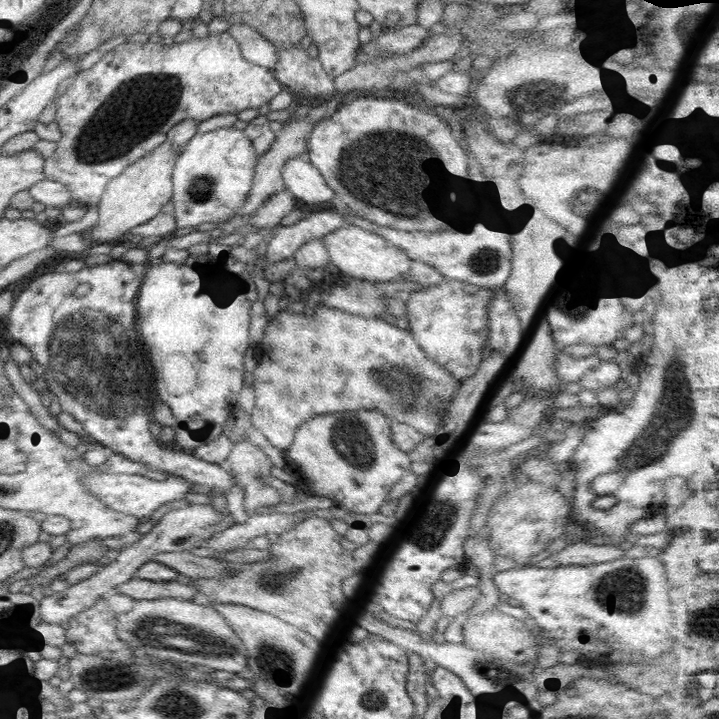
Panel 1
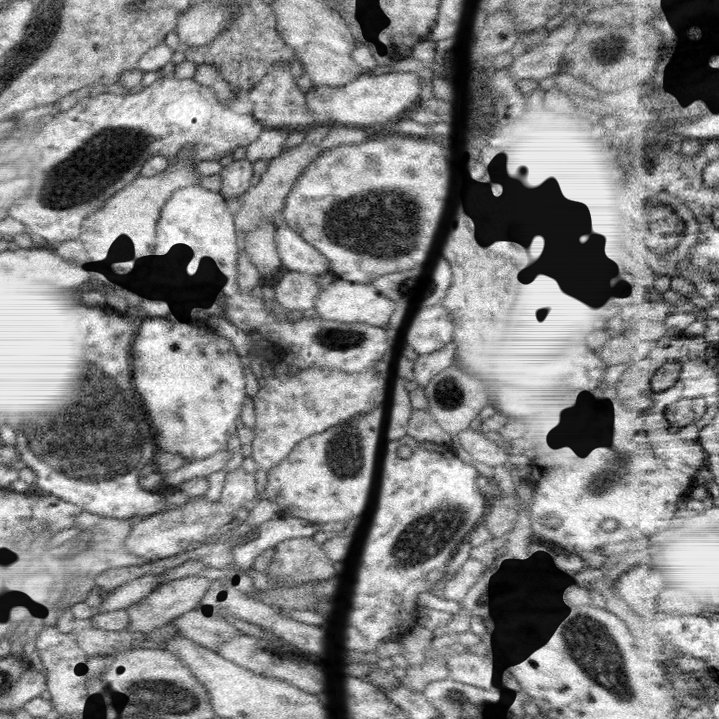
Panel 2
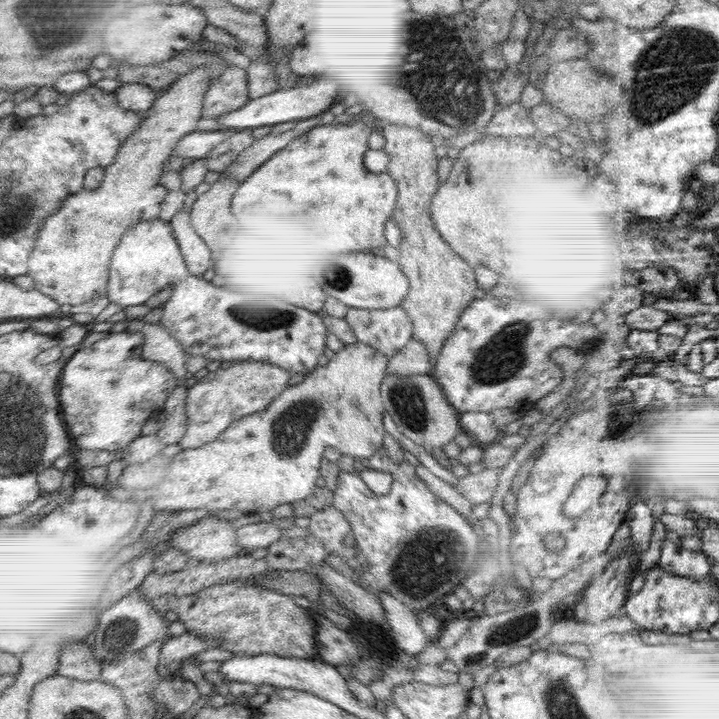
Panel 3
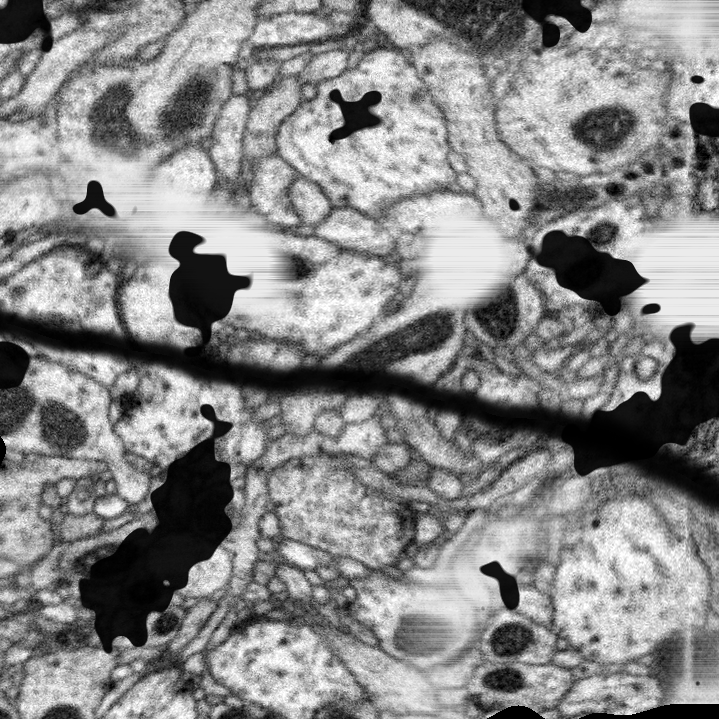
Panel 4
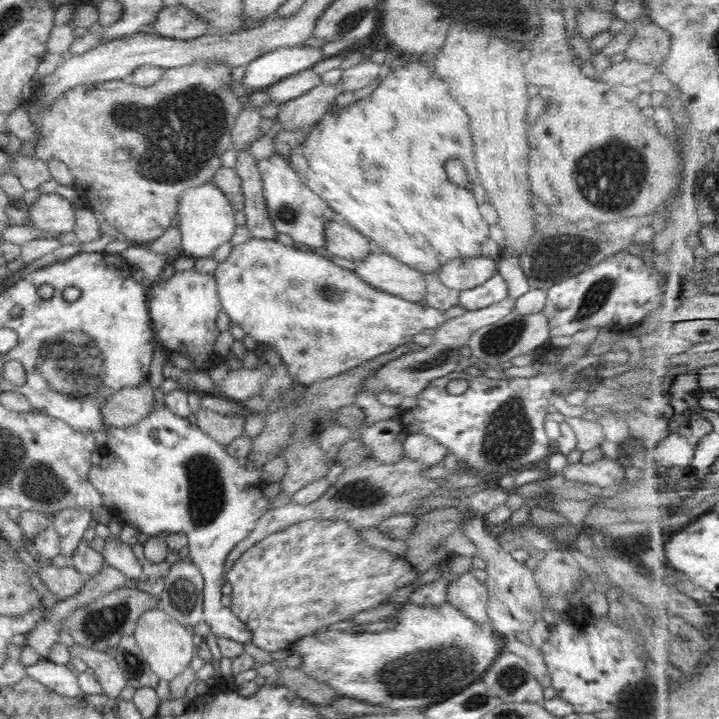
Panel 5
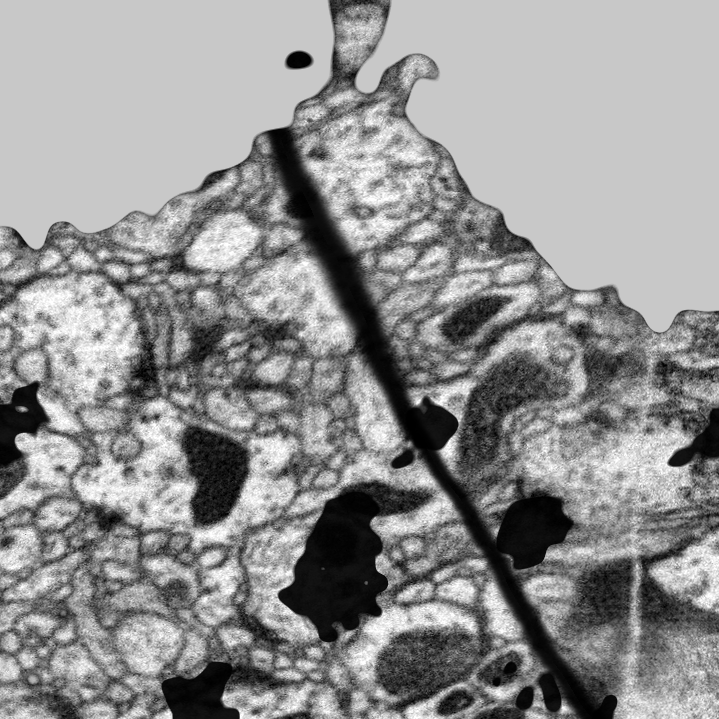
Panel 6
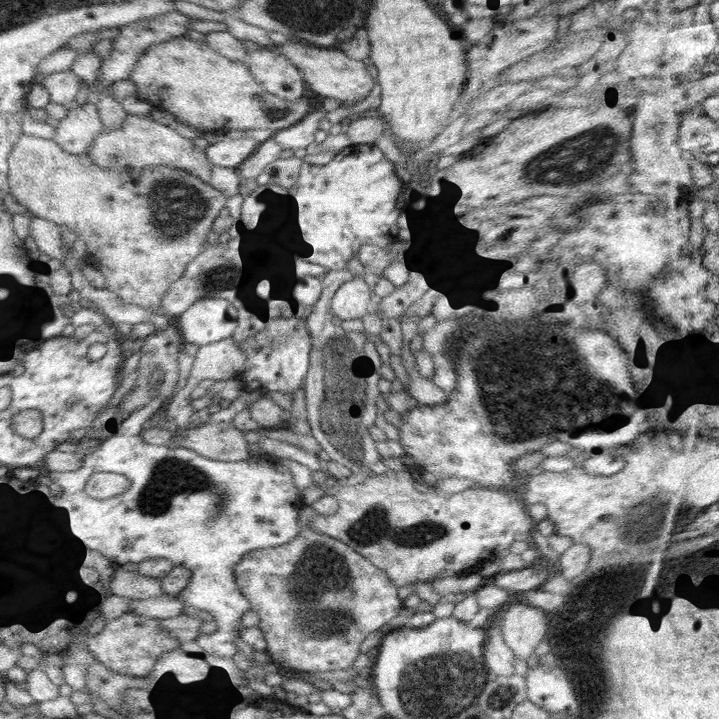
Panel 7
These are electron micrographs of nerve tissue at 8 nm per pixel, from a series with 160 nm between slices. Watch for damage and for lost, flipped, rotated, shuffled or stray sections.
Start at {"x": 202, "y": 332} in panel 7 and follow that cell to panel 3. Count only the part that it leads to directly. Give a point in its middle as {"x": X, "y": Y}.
{"x": 243, "y": 328}

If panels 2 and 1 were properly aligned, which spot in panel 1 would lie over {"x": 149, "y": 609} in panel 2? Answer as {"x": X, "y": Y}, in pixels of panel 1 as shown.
{"x": 181, "y": 558}

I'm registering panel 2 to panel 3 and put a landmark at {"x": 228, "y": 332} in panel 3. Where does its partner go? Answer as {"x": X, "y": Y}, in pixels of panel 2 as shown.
{"x": 287, "y": 348}

